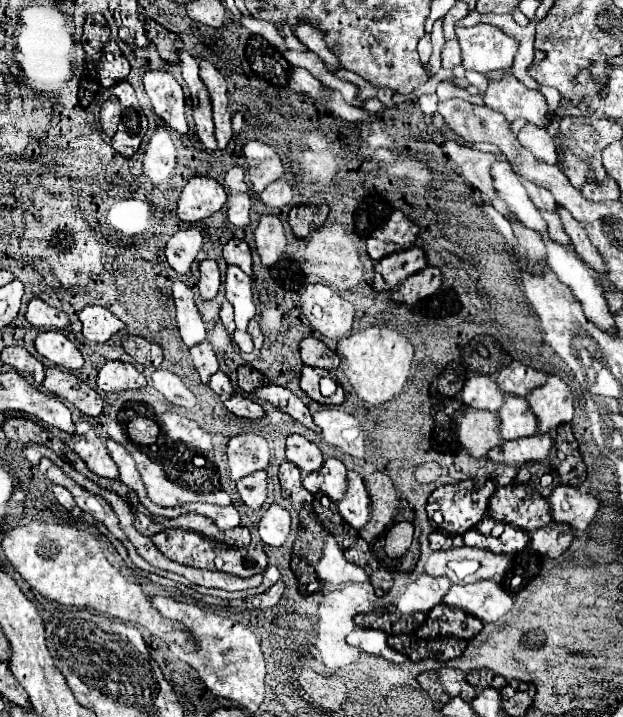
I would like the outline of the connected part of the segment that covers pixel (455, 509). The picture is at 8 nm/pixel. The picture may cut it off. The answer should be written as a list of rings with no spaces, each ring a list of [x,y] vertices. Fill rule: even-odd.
[[[464,480],[452,486],[440,486],[436,488],[426,504],[426,514],[430,520],[430,526],[438,532],[448,532],[448,534],[464,534],[470,528],[474,528],[486,514],[488,510],[488,500],[492,496],[492,492],[496,490],[494,480],[486,480],[486,484],[482,488],[476,488],[472,480]]]

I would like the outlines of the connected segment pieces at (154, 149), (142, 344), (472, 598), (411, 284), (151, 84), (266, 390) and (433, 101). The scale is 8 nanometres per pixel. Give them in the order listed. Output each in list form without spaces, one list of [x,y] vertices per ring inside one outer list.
[[[156,128],[152,134],[146,152],[144,152],[144,174],[160,186],[166,182],[176,168],[176,148],[170,138],[170,132],[164,128]]]
[[[122,336],[122,348],[142,366],[156,368],[162,362],[162,348],[140,336]]]
[[[482,580],[466,586],[452,586],[442,602],[476,616],[482,624],[500,620],[514,606],[510,592],[506,592],[500,582],[492,580]]]
[[[426,266],[424,270],[412,274],[410,278],[406,278],[404,284],[400,284],[394,292],[392,292],[392,300],[398,304],[406,304],[412,306],[422,298],[432,296],[442,284],[442,274],[438,268]]]
[[[152,70],[144,74],[144,90],[152,100],[156,116],[162,118],[168,128],[186,134],[186,98],[178,80],[168,72]]]
[[[268,384],[258,388],[254,394],[256,394],[260,400],[268,400],[268,402],[272,402],[274,406],[280,409],[282,406],[286,406],[286,400],[290,398],[292,392],[281,386]]]
[[[428,94],[428,96],[420,96],[418,98],[418,106],[426,116],[434,116],[436,114],[436,106],[438,106],[438,96],[436,94]]]

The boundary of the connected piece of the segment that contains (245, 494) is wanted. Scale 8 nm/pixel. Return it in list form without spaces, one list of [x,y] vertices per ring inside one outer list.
[[[260,470],[260,472],[254,472],[242,480],[236,482],[236,490],[240,494],[240,500],[252,508],[252,510],[258,510],[262,508],[264,500],[266,500],[266,472]]]

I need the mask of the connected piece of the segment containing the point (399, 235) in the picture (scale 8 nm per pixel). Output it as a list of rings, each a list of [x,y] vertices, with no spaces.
[[[394,212],[386,220],[386,226],[380,226],[366,240],[366,254],[372,260],[380,260],[386,254],[410,248],[416,240],[416,234],[418,234],[418,226],[412,220],[408,220],[402,212]]]

